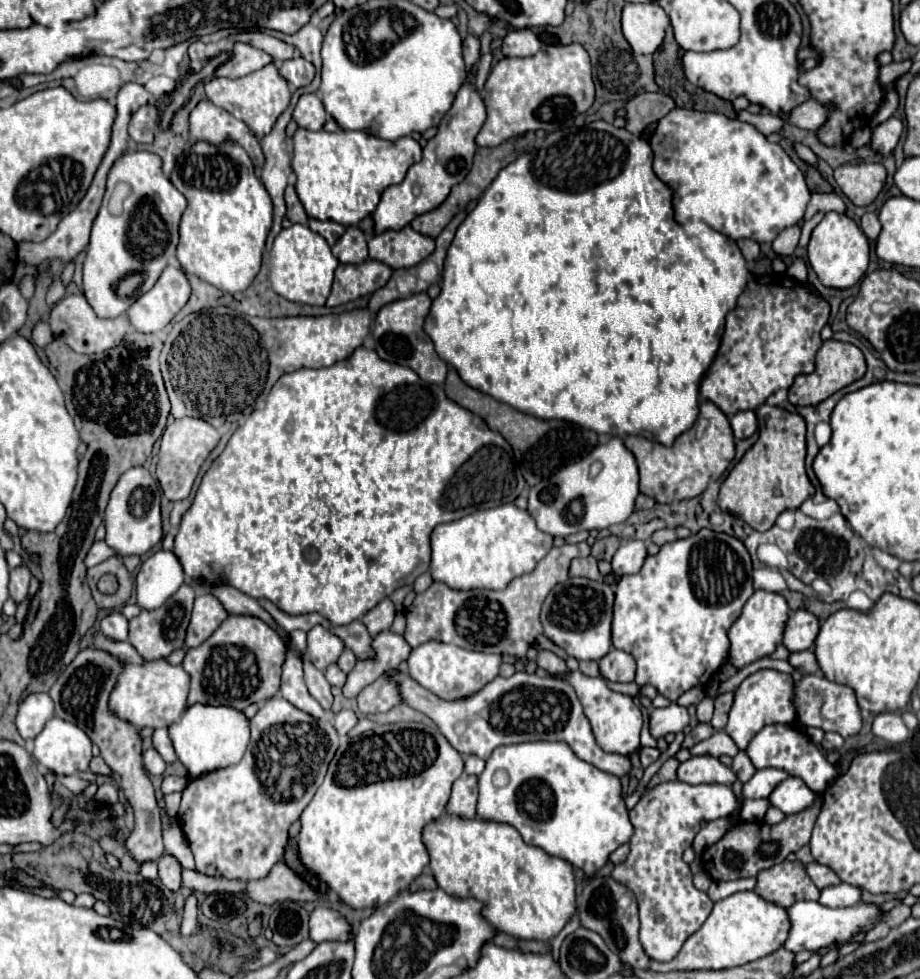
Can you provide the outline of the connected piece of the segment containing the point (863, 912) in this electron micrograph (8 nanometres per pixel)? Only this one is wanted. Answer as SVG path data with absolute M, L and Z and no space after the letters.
M796 901L796 905L792 905L788 909L788 915L792 921L792 929L790 929L790 935L784 943L784 947L788 951L794 951L794 953L804 951L804 949L818 951L822 947L848 943L854 935L870 931L884 917L884 913L880 911L880 905L864 903L864 901L858 905L852 905L852 907L840 907L840 909L824 907L818 901Z

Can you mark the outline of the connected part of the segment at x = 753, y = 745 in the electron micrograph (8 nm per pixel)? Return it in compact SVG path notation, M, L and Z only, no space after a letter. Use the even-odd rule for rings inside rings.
M766 725L766 727L750 741L750 745L748 745L748 749L746 749L746 755L750 757L750 761L752 761L752 765L754 765L756 769L766 769L766 767L782 769L782 771L786 771L788 775L796 775L796 777L804 779L804 783L806 783L810 789L818 791L818 793L822 793L822 791L826 789L826 785L836 777L834 765L830 765L830 763L826 761L826 757L824 757L822 751L812 743L812 739L810 739L806 733L802 733L802 731L798 731L798 729L790 727L790 725Z

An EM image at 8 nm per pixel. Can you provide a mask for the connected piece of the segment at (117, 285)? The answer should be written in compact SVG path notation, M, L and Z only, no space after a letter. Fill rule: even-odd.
M130 151L122 155L108 173L108 185L106 195L102 201L102 207L98 211L98 217L94 219L86 261L84 261L84 295L88 303L92 305L94 313L104 319L120 317L124 315L130 305L150 291L154 283L158 281L160 273L164 271L170 255L174 255L178 245L178 225L182 219L182 213L186 209L184 195L164 177L160 169L160 157L148 151Z

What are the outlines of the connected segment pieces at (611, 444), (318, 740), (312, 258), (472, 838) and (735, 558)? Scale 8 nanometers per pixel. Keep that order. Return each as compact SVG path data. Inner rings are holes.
M610 437L608 441L598 441L596 449L588 453L588 457L582 457L580 461L574 461L572 465L566 465L558 473L554 473L548 479L542 479L538 485L530 487L530 497L528 497L528 513L536 519L538 529L544 533L550 533L552 537L560 535L566 537L570 533L578 533L582 529L592 531L592 529L604 529L616 523L624 523L632 511L634 511L634 501L638 497L638 469L636 469L636 459L632 453L628 453L628 447L620 437ZM594 461L602 463L602 471L596 477L590 477L590 465ZM580 499L584 503L584 513L576 523L570 523L566 519L566 509L570 501Z
M280 695L262 703L258 713L250 719L250 731L250 745L240 763L212 771L200 779L192 779L182 793L182 805L178 811L182 831L192 849L196 869L200 873L208 873L210 877L238 881L264 879L270 869L284 859L284 847L288 843L290 825L312 801L338 749L338 733L336 729L332 729L330 719L316 719L296 709Z
M292 225L278 233L278 237L274 239L274 247L270 251L272 289L288 301L324 305L330 295L330 287L338 263L340 261L336 261L336 257L330 251L330 245L322 235L314 233L308 225Z
M444 815L438 821L424 827L424 843L430 853L430 869L438 881L438 887L458 899L478 899L484 903L482 917L502 933L514 939L538 939L552 941L578 911L576 905L576 879L568 861L546 855L540 847L526 845L520 833L510 825L484 823L480 819L460 819Z
M700 529L696 535L662 545L658 555L648 555L642 569L634 575L624 575L616 587L612 645L632 653L636 659L636 683L654 685L660 695L676 701L694 685L704 685L728 659L730 641L728 629L740 617L744 603L754 593L752 561L740 539Z

